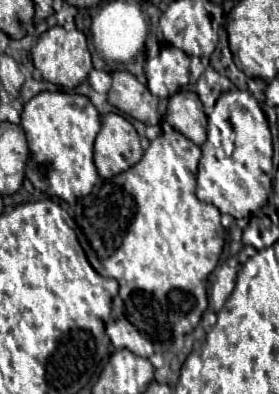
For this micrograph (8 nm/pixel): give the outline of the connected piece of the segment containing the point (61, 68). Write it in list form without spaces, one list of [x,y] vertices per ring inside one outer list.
[[[54,26],[38,38],[36,46],[32,48],[32,60],[34,66],[42,73],[43,80],[62,86],[64,90],[74,90],[78,84],[82,84],[88,78],[92,70],[92,58],[88,52],[86,36],[78,30],[68,32],[62,26]]]

